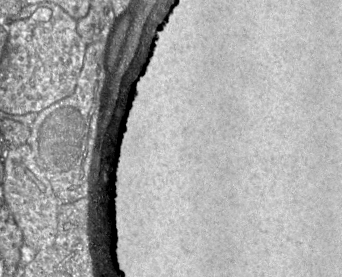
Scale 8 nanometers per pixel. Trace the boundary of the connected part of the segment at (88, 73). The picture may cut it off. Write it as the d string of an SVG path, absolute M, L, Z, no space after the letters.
M106 40L87 45L74 92L37 113L30 126L31 134L27 143L61 203L74 202L88 196L89 169L96 139L100 94L105 78L105 47Z

